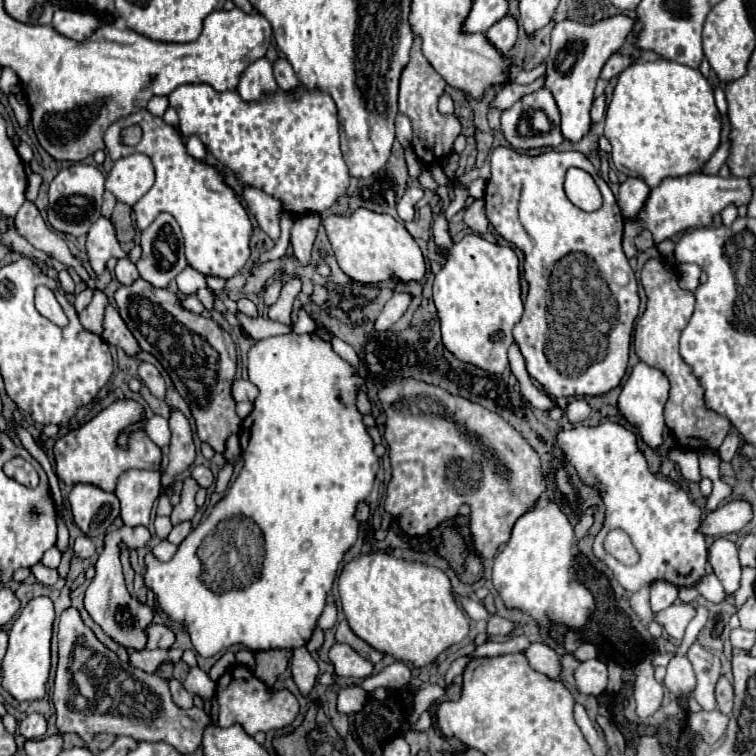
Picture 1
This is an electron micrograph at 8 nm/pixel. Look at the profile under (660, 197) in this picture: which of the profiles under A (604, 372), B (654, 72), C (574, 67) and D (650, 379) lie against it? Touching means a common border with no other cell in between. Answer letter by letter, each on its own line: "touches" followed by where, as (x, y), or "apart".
A: touches (622, 242)
B: touches (676, 177)
C: apart
D: apart

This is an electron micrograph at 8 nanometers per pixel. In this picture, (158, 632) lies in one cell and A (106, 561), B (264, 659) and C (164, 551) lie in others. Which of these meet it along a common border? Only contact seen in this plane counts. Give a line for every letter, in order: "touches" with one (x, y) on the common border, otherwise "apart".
A: touches (145, 635)
B: apart
C: apart

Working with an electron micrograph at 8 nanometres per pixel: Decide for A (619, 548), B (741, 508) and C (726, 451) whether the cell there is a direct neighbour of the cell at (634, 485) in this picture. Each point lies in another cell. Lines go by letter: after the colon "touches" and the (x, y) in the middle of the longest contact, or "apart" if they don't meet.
A: touches (632, 544)
B: touches (699, 530)
C: apart

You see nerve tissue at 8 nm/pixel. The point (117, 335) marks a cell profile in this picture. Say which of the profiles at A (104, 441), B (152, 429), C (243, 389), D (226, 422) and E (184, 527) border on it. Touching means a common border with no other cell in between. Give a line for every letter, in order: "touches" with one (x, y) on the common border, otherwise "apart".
A: apart
B: apart
C: apart
D: touches (128, 328)
E: apart

